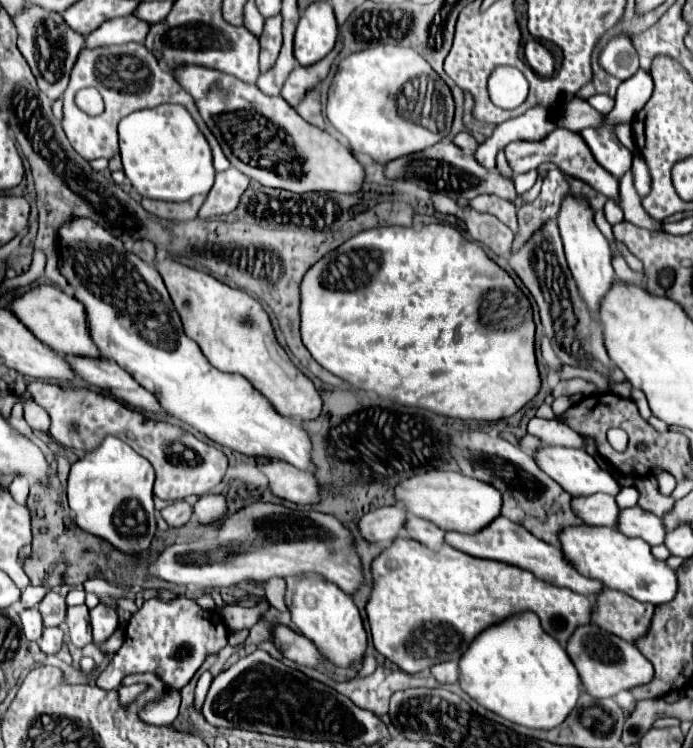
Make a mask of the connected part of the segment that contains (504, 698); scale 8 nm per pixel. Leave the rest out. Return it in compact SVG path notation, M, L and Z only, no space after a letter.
M519 612L475 636L459 660L459 686L483 708L537 730L559 726L581 692L579 674L565 648L543 632L535 612Z

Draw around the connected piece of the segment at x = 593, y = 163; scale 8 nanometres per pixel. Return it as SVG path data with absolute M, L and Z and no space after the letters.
M555 128L547 138L539 140L539 142L511 142L505 148L507 154L507 162L513 170L513 174L523 174L527 170L539 168L543 162L553 162L557 164L559 170L563 170L569 176L581 178L587 184L591 184L595 190L603 192L607 198L619 198L619 180L615 180L615 176L611 176L603 166L597 164L597 160L593 158L589 146L583 142L579 132L571 132L567 128Z

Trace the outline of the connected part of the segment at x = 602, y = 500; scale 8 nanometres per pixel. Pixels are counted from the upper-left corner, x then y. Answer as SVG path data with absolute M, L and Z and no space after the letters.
M591 494L571 498L571 510L589 526L615 526L619 506L609 494Z

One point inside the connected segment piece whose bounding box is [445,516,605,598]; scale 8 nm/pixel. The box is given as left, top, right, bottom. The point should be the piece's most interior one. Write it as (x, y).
(502, 540)

